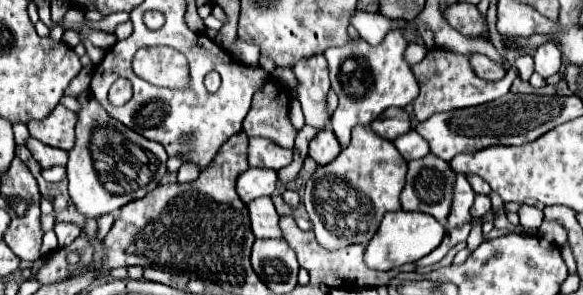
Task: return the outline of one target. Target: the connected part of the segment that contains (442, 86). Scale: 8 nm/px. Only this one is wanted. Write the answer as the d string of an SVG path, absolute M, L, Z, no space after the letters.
M510 46L507 54L511 68L507 71L504 78L498 80L498 82L486 82L486 80L480 80L480 78L474 76L472 68L468 64L468 56L452 54L452 52L440 50L440 48L428 50L424 60L420 64L412 66L412 72L416 74L416 80L418 80L418 86L420 86L418 98L412 102L418 122L424 122L432 114L438 114L438 112L448 112L448 110L458 110L458 108L470 108L470 106L478 106L478 104L486 104L486 102L492 102L492 100L502 98L504 94L508 94L512 82L518 77L515 61L522 54L522 50L516 48L516 46Z

